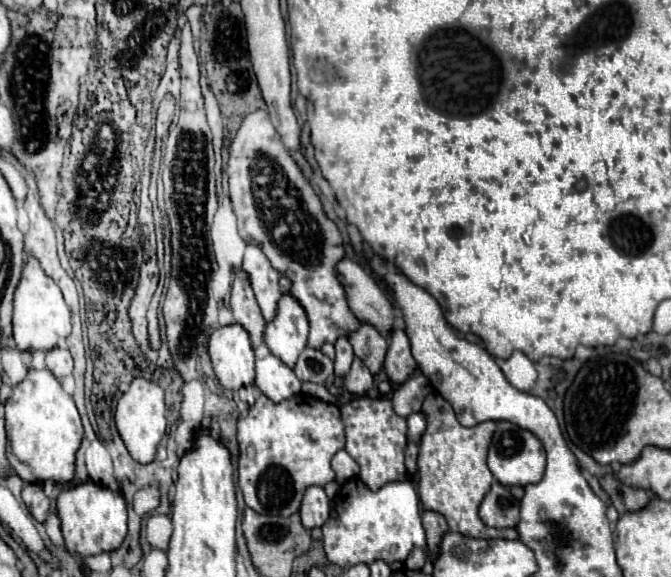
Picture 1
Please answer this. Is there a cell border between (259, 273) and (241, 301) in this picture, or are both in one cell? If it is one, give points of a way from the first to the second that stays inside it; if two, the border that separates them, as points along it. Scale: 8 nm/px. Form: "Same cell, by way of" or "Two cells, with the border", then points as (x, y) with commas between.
Two cells, with the border (241, 269), (244, 269), (250, 275), (250, 282), (252, 288), (254, 289), (256, 300), (260, 305), (262, 314), (264, 315), (264, 320), (267, 321)

